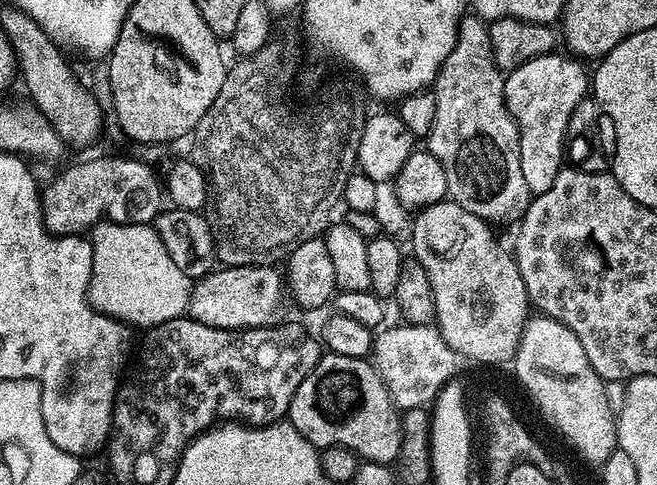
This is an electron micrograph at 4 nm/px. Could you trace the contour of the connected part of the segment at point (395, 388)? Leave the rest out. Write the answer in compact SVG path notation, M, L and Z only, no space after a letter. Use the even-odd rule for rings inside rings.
M407 322L401 325L401 328L385 327L375 333L374 367L397 408L428 408L449 380L457 375L458 353L441 338L435 327Z

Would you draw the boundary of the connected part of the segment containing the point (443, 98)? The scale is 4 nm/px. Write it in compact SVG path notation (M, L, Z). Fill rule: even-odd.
M465 14L460 19L454 50L450 50L446 62L442 62L440 73L436 75L434 91L438 114L434 114L434 126L426 137L426 148L442 162L446 170L448 196L470 210L470 214L478 214L489 222L519 221L530 203L530 193L520 161L520 131L506 106L504 78L505 73L492 57L488 24L475 14Z

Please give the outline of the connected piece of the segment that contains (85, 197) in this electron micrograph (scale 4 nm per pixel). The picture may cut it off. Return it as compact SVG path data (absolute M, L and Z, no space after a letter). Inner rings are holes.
M104 156L101 160L88 160L85 164L76 164L64 173L53 175L47 181L42 192L44 206L44 224L55 236L74 236L95 229L103 220L112 220L116 224L151 225L160 215L166 204L166 192L162 180L148 164L140 160L131 160L128 156Z

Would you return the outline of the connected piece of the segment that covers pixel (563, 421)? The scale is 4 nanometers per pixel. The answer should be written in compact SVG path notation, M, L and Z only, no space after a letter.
M533 315L522 330L514 367L537 410L568 439L569 446L582 459L603 466L618 451L614 404L612 408L605 381L590 366L590 358L586 358L586 350L582 350L574 330L549 316Z

